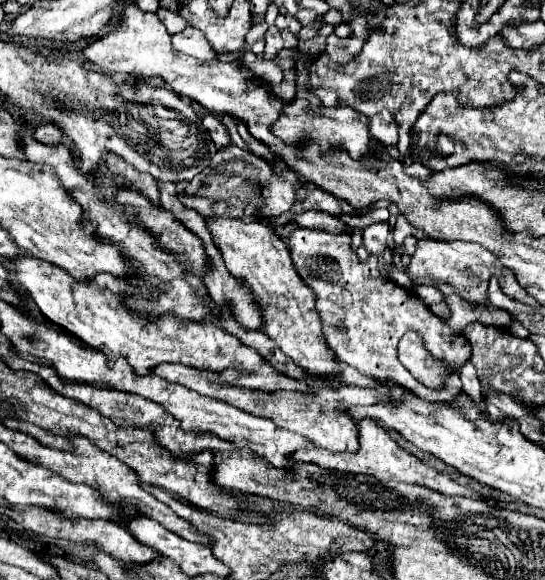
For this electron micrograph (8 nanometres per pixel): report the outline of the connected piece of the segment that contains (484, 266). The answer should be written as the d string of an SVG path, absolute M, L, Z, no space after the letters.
M417 238L415 252L409 260L409 264L403 268L405 274L413 280L441 280L451 284L461 298L465 298L471 304L483 304L487 302L485 292L487 292L487 280L495 274L501 274L501 264L499 260L485 250L479 244L471 242L435 242L429 238Z

